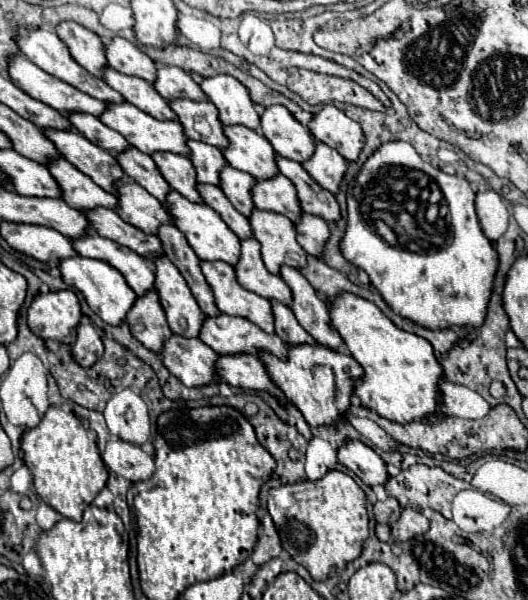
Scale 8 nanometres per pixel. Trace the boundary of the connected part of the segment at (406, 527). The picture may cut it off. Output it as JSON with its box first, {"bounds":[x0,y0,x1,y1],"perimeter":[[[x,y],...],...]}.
{"bounds":[390,509,428,541],"perimeter":[[[402,509],[400,519],[390,527],[394,541],[410,541],[428,531],[428,519],[416,509]]]}

